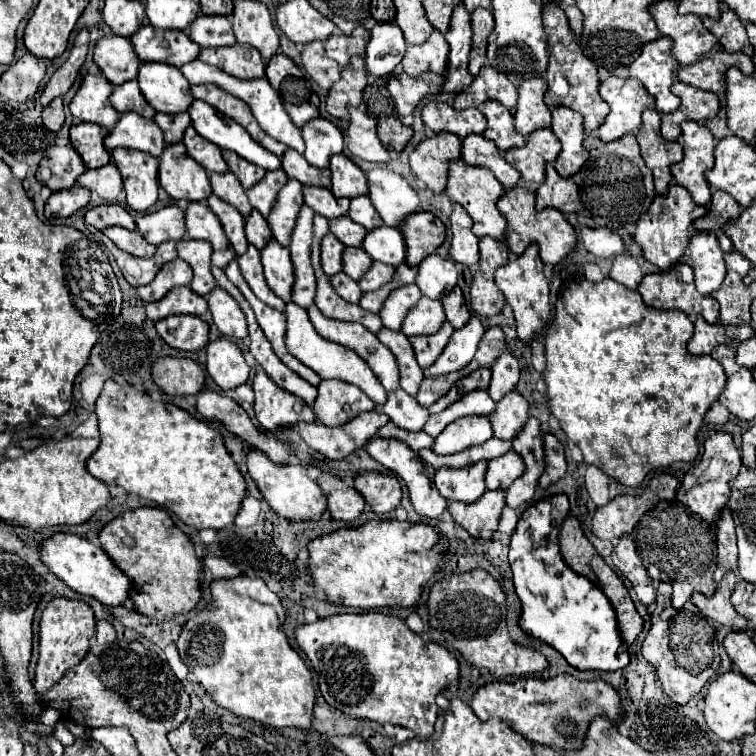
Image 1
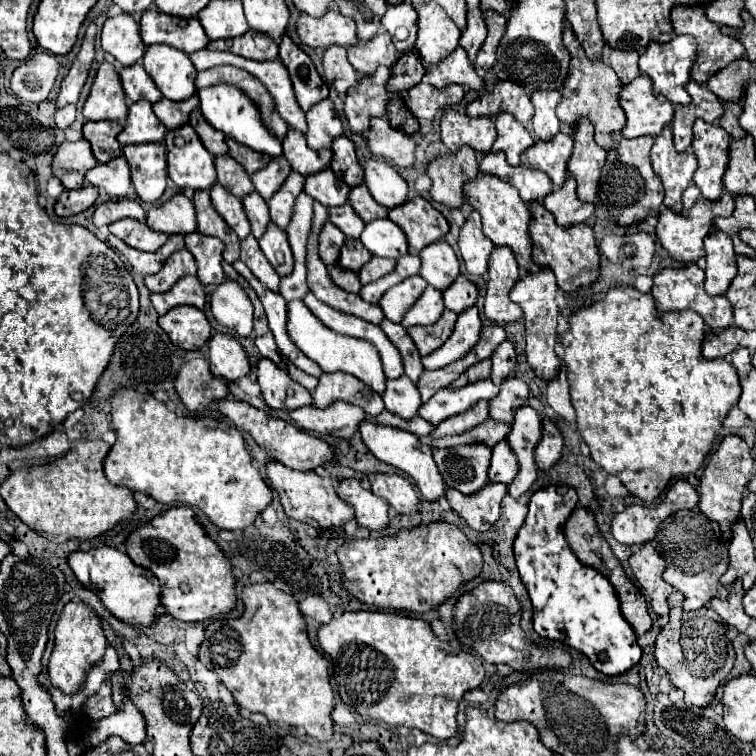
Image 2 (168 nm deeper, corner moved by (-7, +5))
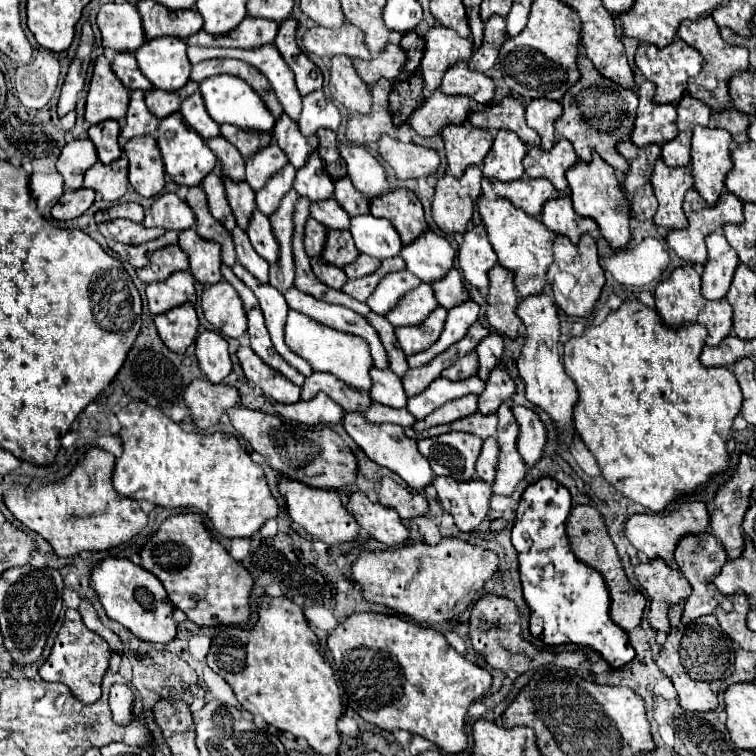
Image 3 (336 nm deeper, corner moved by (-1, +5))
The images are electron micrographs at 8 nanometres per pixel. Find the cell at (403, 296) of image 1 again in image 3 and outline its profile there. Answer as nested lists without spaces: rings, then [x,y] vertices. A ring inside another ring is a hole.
[[[407,270],[393,272],[393,274],[385,276],[385,280],[381,280],[381,284],[375,288],[373,296],[369,296],[367,306],[375,314],[385,316],[393,306],[397,306],[401,296],[405,296],[407,292],[411,292],[419,284],[421,284],[421,280],[417,276],[413,276],[413,274],[409,274]]]

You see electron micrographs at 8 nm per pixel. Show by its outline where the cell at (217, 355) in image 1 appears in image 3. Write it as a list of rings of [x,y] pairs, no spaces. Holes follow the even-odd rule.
[[[205,330],[195,340],[197,360],[205,376],[217,384],[231,374],[231,358],[229,358],[229,344],[227,340],[213,330]]]

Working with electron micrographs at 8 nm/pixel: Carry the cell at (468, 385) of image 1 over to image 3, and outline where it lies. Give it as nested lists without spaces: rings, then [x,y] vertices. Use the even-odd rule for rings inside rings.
[[[471,352],[471,354],[463,356],[461,360],[457,360],[457,362],[453,364],[453,370],[457,372],[457,376],[459,376],[461,380],[475,376],[475,374],[477,374],[477,354]]]

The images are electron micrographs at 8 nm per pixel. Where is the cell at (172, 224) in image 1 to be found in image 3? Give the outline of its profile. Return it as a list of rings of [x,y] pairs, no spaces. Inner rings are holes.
[[[167,192],[167,194],[161,194],[153,202],[149,212],[145,214],[143,224],[145,224],[145,228],[161,226],[165,230],[181,232],[195,224],[195,214],[189,208],[189,204],[185,200],[181,200],[175,192]]]

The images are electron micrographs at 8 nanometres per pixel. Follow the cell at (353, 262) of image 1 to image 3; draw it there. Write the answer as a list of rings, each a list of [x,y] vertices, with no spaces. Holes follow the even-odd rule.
[[[329,230],[327,236],[327,244],[323,250],[323,258],[337,266],[337,268],[345,268],[349,262],[357,260],[359,252],[357,248],[353,248],[353,238],[349,236],[349,232],[341,232],[341,230]]]

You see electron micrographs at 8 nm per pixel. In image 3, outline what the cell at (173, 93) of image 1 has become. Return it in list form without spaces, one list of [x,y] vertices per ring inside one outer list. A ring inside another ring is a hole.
[[[153,38],[153,40],[147,40],[139,50],[135,50],[135,58],[137,58],[141,72],[149,78],[149,82],[155,88],[165,90],[165,92],[177,92],[179,88],[183,88],[189,82],[189,72],[191,72],[191,62],[189,62],[185,50],[187,50],[185,40]]]

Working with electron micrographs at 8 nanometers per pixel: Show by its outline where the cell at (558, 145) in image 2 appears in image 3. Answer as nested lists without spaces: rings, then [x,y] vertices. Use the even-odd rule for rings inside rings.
[[[557,140],[551,150],[541,150],[539,146],[529,148],[523,166],[525,174],[531,178],[549,178],[559,192],[567,192],[565,170],[577,162],[577,154],[567,140]]]

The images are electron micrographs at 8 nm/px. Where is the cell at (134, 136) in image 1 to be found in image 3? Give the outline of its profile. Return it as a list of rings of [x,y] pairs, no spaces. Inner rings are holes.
[[[141,90],[131,92],[129,110],[127,110],[127,116],[125,116],[125,126],[121,128],[123,142],[127,142],[135,136],[155,136],[157,124],[159,124],[159,120],[145,106],[143,92]]]

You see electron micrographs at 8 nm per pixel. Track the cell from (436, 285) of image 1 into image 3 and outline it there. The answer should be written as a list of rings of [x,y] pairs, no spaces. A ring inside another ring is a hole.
[[[427,230],[409,246],[401,248],[401,258],[405,260],[409,272],[419,276],[427,284],[433,284],[453,268],[455,250],[445,236]]]

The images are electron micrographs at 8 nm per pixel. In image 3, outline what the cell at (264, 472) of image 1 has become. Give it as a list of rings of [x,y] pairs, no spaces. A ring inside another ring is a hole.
[[[279,476],[277,488],[279,488],[279,494],[283,496],[283,500],[287,504],[287,512],[291,516],[291,520],[295,522],[293,526],[301,536],[302,534],[309,534],[311,538],[323,540],[329,546],[335,546],[335,544],[341,544],[341,542],[351,542],[351,540],[357,538],[359,524],[347,512],[347,508],[341,504],[341,498],[339,498],[337,492],[309,488],[307,484],[301,484],[297,480],[289,480],[285,476]]]

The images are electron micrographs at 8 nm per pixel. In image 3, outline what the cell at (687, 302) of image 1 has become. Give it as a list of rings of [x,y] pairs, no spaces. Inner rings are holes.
[[[693,266],[675,268],[667,280],[663,280],[655,286],[655,292],[653,292],[655,310],[659,312],[663,322],[669,324],[669,326],[679,326],[681,322],[699,322],[699,324],[703,324],[709,332],[707,344],[717,346],[731,332],[733,312],[731,312],[731,306],[725,298],[723,300],[705,300],[699,292],[699,284],[701,284],[701,276],[695,272]]]

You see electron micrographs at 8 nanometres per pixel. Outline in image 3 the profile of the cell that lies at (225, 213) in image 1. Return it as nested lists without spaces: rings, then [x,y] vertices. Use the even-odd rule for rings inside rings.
[[[211,172],[205,176],[205,180],[201,182],[203,190],[207,192],[207,202],[209,202],[209,210],[211,214],[231,232],[237,224],[235,224],[235,218],[233,218],[233,212],[227,204],[227,196],[225,196],[225,186],[223,186],[223,180],[217,172]]]

